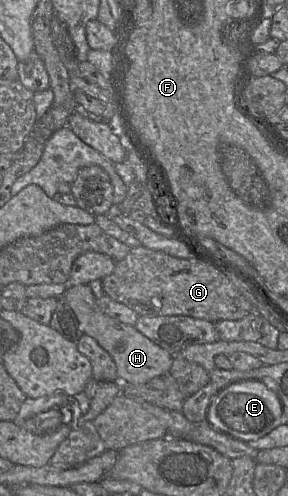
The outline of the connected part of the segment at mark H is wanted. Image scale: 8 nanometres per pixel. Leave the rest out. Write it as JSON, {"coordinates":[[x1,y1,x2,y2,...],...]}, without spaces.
{"coordinates":[[89,284,68,285,63,297,75,313,84,334,94,338,111,355,121,383,140,385,169,373,173,356,139,332,135,326,122,323,102,312]]}

